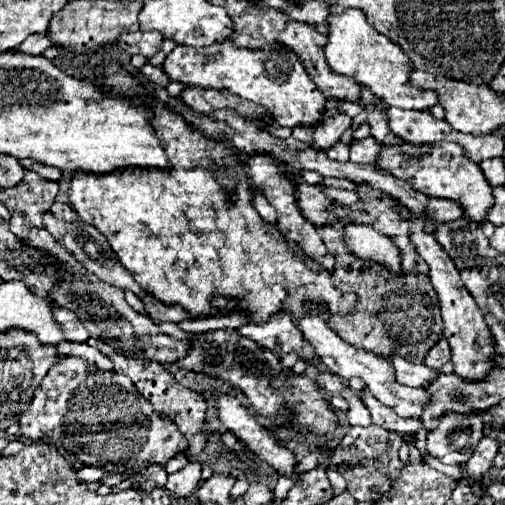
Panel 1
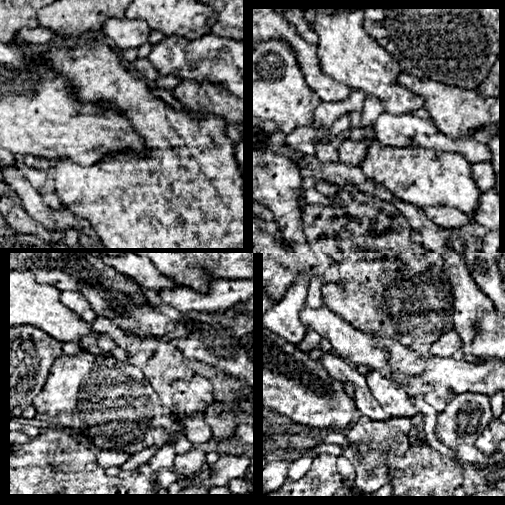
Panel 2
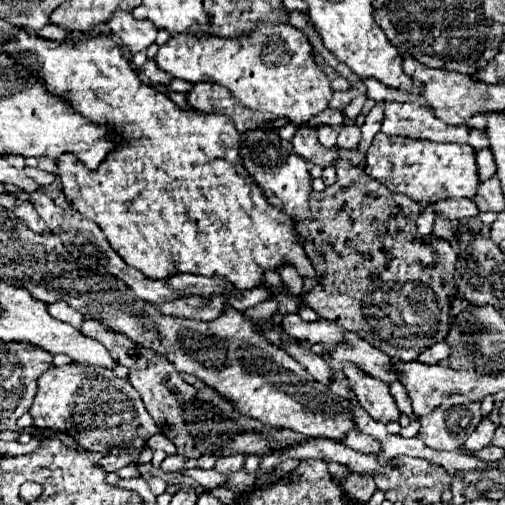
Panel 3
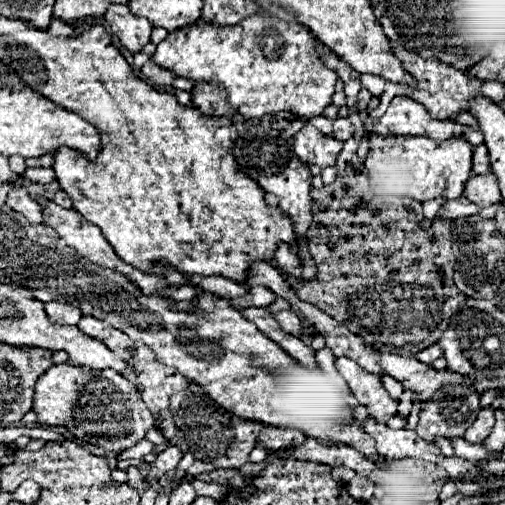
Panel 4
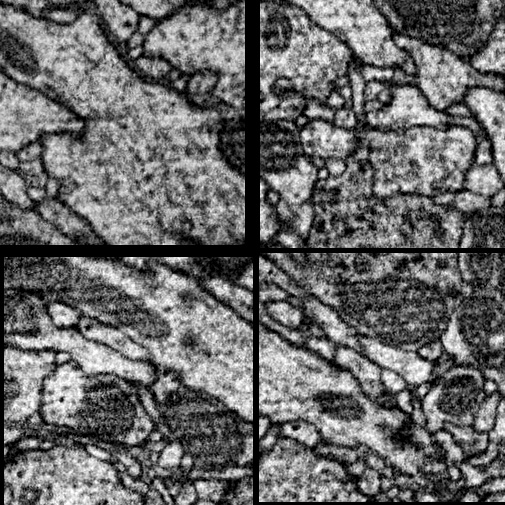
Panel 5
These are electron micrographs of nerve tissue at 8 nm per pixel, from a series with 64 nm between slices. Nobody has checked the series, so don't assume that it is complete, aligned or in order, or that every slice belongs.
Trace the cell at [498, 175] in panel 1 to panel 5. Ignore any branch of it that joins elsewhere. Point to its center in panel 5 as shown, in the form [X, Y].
[484, 154]

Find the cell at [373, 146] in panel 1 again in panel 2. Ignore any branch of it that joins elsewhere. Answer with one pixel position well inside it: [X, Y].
[352, 153]

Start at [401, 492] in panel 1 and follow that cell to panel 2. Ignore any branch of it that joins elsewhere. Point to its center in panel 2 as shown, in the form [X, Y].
[423, 475]

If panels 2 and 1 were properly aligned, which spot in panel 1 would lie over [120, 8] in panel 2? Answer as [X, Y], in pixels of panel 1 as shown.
[130, 13]

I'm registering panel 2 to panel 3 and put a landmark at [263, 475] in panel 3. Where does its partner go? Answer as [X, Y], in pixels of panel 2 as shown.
[273, 465]

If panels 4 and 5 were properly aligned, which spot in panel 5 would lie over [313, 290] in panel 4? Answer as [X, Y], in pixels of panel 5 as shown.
[319, 286]

